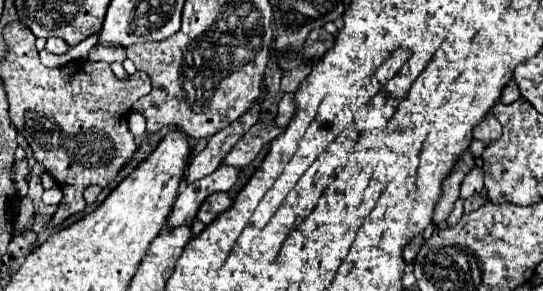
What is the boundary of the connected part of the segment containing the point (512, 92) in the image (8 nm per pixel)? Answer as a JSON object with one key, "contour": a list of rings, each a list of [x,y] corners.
{"contour":[[[510,81],[510,83],[506,85],[506,91],[502,91],[502,99],[500,99],[500,103],[510,105],[510,103],[514,103],[516,99],[520,99],[520,91],[518,91],[516,83],[514,83],[514,81]]]}

